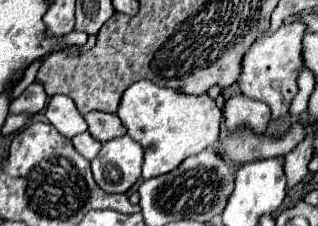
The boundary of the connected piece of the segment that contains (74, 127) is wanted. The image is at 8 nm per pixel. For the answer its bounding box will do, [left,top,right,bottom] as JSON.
[47,95,87,137]

